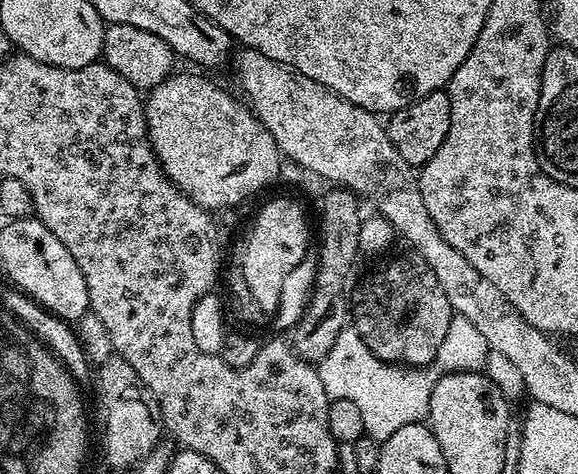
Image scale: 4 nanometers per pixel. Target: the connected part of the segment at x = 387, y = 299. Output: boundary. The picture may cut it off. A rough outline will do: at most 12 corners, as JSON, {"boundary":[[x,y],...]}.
{"boundary":[[418,255],[354,290],[353,329],[380,361],[424,367],[453,310]]}

